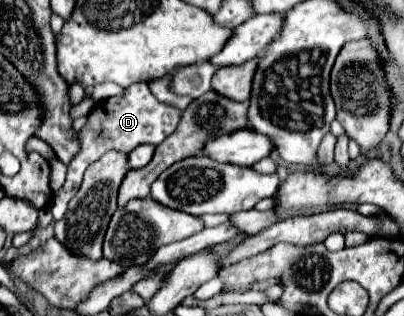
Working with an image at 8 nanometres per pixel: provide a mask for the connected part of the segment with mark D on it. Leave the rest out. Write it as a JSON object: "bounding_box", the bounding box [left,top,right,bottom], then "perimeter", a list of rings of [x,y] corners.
{"bounding_box":[50,83,180,221],"perimeter":[[[134,83],[134,85],[126,87],[122,95],[104,99],[104,101],[98,101],[94,105],[94,109],[90,111],[86,125],[78,131],[80,151],[68,163],[66,183],[54,195],[54,201],[50,205],[50,211],[54,215],[54,221],[60,221],[64,217],[66,207],[68,207],[68,201],[76,195],[78,185],[82,183],[82,175],[84,175],[86,167],[90,163],[94,163],[96,159],[100,159],[108,151],[108,147],[112,147],[114,151],[122,151],[124,155],[128,155],[138,143],[158,145],[160,141],[164,141],[176,129],[178,121],[180,121],[180,109],[174,109],[170,105],[162,105],[150,93],[150,89],[148,89],[146,83]]]}

